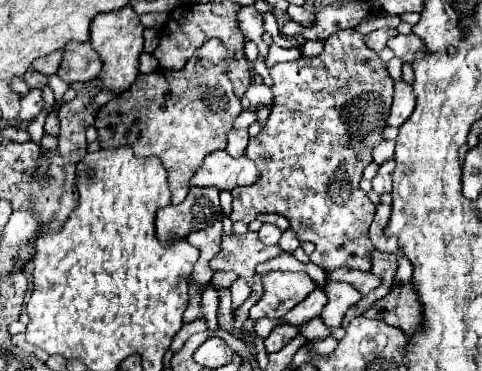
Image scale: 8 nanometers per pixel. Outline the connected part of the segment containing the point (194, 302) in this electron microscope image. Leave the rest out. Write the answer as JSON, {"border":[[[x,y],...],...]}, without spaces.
{"border":[[[196,295],[196,297],[190,299],[188,309],[184,311],[184,321],[188,323],[188,321],[194,321],[198,317],[202,317],[202,311],[200,311],[200,295]]]}

